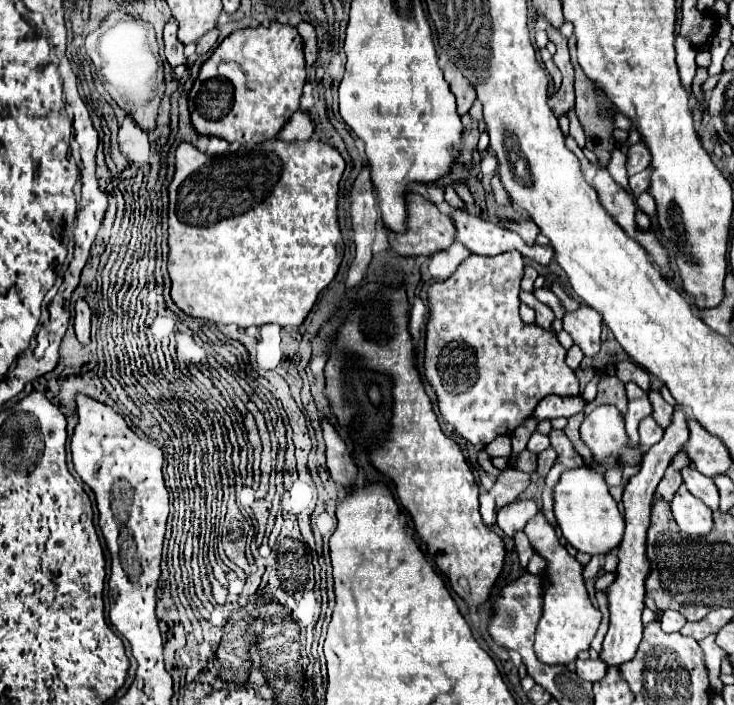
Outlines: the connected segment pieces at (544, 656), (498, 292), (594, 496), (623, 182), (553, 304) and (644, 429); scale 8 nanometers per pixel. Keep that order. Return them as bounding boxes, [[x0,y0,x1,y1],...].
[[525,513,601,665],[425,251,579,445],[553,465,625,555],[607,149,631,195],[533,288,566,319],[639,415,663,449]]

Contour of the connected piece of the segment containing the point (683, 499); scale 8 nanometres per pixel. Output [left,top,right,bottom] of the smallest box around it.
[671,485,713,537]

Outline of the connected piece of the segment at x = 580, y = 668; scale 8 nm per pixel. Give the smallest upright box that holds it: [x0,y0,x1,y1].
[577,659,607,681]

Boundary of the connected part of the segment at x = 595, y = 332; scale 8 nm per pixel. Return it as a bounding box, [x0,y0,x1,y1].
[563,305,601,357]

